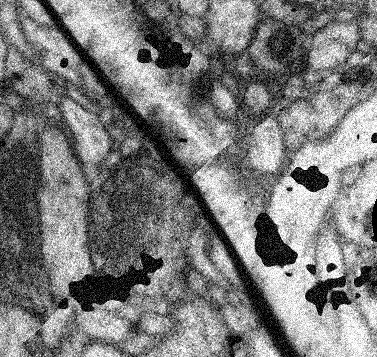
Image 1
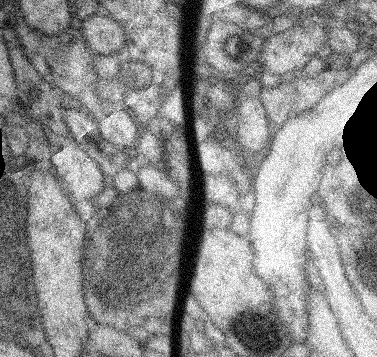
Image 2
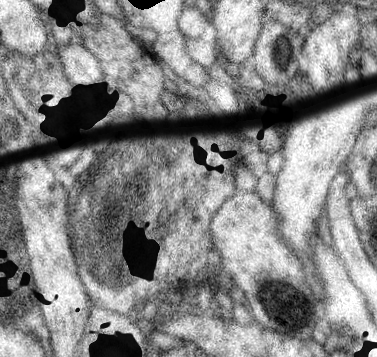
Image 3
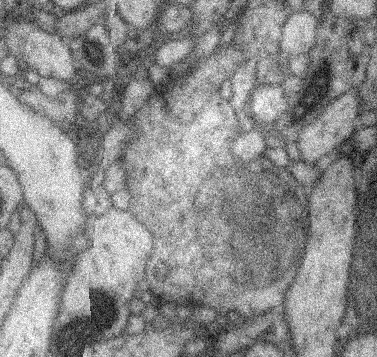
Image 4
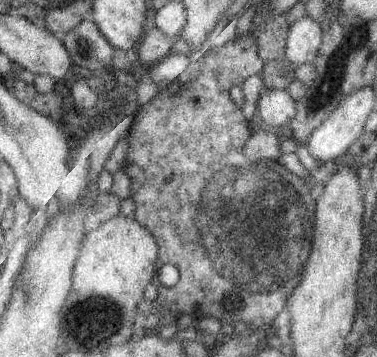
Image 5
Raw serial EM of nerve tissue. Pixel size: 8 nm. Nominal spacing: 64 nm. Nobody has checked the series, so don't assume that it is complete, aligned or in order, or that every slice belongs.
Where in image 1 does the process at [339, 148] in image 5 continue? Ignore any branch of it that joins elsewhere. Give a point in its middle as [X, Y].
[93, 143]

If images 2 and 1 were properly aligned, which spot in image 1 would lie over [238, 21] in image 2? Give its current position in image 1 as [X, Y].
[289, 17]

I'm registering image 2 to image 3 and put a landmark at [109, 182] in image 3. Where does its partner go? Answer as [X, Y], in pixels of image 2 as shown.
[132, 219]

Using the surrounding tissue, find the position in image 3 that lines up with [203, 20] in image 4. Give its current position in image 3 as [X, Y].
[181, 58]

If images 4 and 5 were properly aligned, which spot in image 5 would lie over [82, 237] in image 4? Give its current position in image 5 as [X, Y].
[93, 214]

